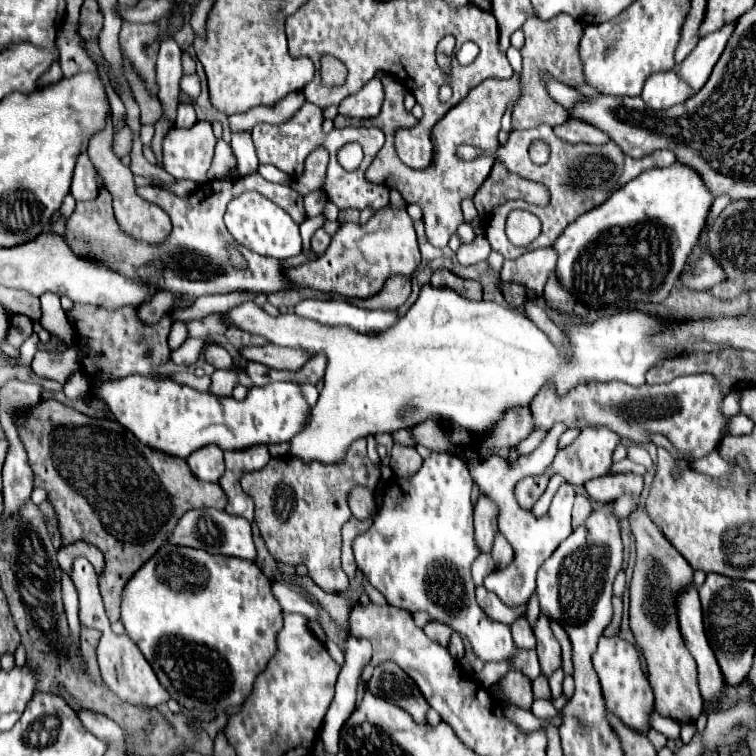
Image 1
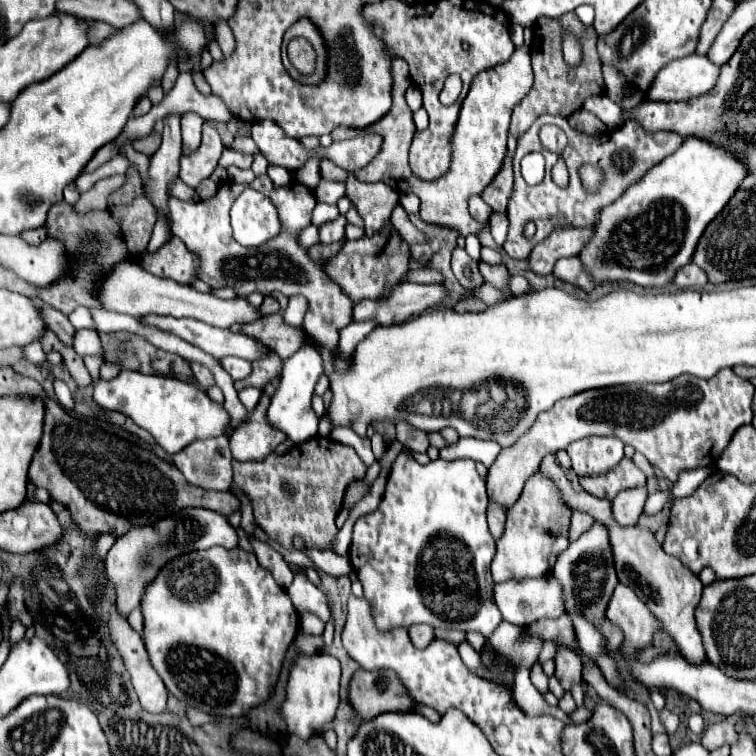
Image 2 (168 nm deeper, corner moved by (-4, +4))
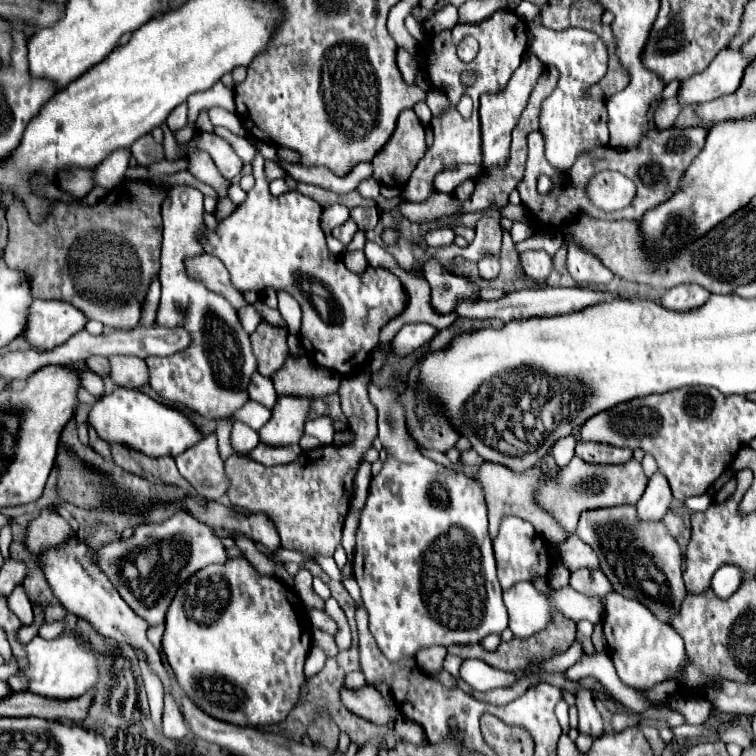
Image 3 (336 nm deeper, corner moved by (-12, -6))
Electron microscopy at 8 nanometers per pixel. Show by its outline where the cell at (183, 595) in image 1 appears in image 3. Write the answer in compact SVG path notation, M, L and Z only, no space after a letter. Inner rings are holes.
M240 556L226 564L212 564L192 574L176 592L162 638L164 654L176 674L182 692L210 716L238 724L264 726L282 722L300 698L304 684L304 660L312 648L312 632L306 608L296 594L278 578L258 574Z

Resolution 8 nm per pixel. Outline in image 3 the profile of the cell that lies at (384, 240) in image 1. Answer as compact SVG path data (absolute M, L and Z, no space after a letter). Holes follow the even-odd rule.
M348 252L344 256L344 264L350 272L364 272L368 268L368 262L366 262L366 256L364 252Z

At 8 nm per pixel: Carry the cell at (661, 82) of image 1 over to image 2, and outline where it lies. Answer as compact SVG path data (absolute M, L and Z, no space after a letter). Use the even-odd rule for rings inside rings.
M690 54L660 70L648 88L646 96L658 102L682 102L706 94L718 78L720 68L714 66L706 56Z

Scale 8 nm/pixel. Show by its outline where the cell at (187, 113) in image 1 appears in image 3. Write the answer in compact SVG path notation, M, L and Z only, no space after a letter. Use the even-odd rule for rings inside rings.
M194 152L192 156L188 156L188 162L190 162L188 172L192 172L198 180L210 184L218 192L218 198L228 196L230 182L218 172L218 168L216 168L216 164L212 164L210 156L204 156L204 152Z

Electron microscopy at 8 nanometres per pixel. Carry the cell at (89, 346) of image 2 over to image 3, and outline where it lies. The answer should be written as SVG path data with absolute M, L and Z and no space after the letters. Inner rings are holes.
M114 356L110 360L110 376L118 386L142 388L150 382L146 362L132 356Z

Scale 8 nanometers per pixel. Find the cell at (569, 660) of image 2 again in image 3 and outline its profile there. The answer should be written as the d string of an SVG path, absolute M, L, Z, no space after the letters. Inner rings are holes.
M590 690L576 692L576 708L578 708L578 716L580 716L578 730L582 734L590 734L592 738L602 738L604 736L604 720L594 706L594 698L592 698Z

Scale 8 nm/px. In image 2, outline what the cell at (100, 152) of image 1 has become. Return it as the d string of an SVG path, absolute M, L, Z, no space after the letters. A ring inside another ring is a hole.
M172 236L156 252L148 252L148 250L140 252L138 262L150 274L160 278L172 278L180 284L188 284L196 276L196 270L198 270L196 256L190 254L184 242L176 236Z

